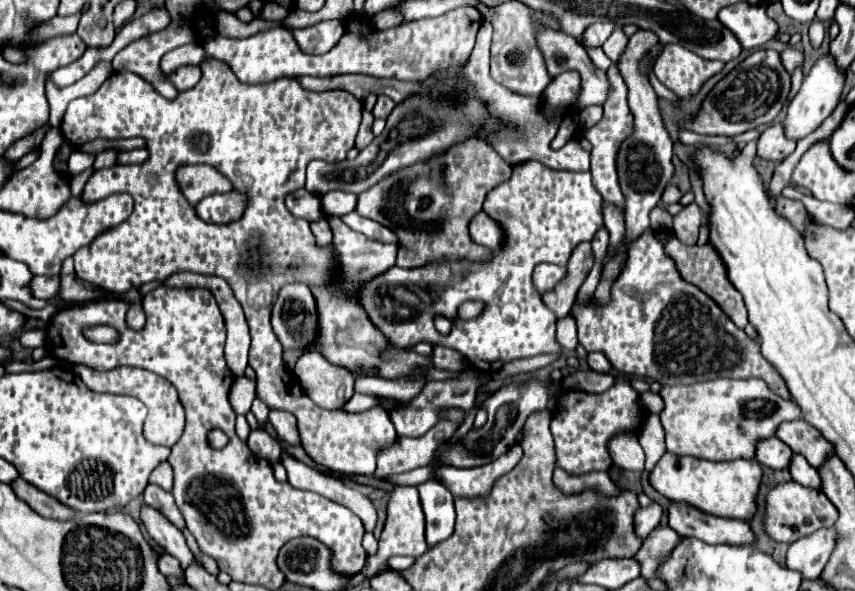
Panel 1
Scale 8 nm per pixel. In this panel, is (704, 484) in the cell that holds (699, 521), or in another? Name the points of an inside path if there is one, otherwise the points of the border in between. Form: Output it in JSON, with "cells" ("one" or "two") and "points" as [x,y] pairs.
{"cells":"two","points":[[688,506],[695,507],[695,509],[700,509],[701,511],[707,512],[709,515],[721,516],[721,519],[738,519],[748,521]]}

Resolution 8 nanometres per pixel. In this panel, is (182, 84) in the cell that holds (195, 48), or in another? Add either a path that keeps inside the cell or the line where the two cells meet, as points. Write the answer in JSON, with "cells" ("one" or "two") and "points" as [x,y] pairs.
{"cells":"two","points":[[169,75],[172,72],[178,70],[178,68],[181,68],[182,66],[201,66]]}

